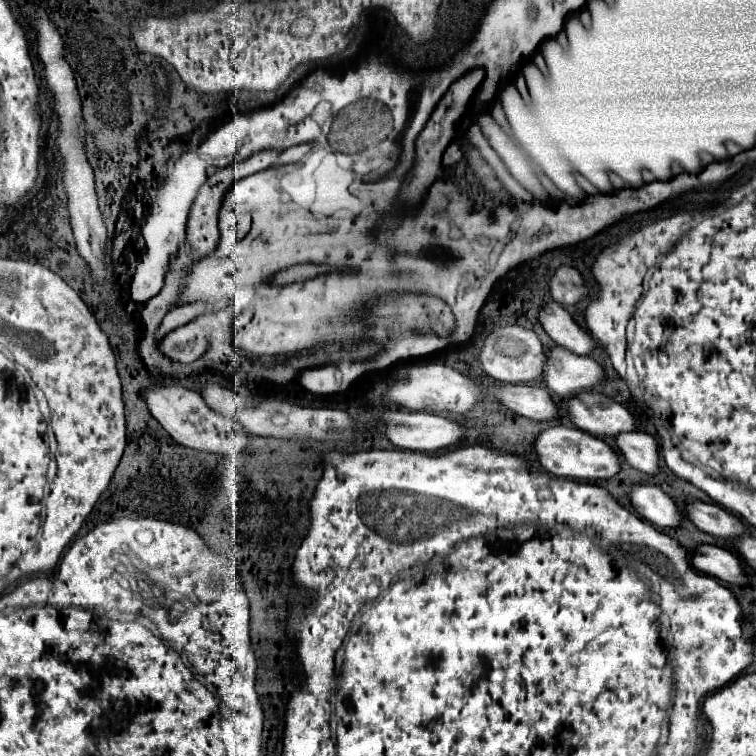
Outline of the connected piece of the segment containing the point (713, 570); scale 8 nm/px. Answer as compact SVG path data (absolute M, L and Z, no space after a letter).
M697 545L695 553L691 557L691 565L697 571L711 575L711 577L717 577L727 583L743 585L747 581L743 575L739 557L731 551L715 547L715 545Z

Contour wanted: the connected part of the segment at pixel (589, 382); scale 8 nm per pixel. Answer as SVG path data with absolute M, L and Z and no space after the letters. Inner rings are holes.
M555 345L545 363L543 381L547 389L561 397L571 397L585 391L603 379L603 369L587 355L571 353L569 349Z

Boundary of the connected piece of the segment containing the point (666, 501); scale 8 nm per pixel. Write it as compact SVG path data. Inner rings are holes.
M633 485L629 489L629 503L633 509L653 525L665 529L665 527L679 527L681 513L675 505L675 501L665 495L655 485Z

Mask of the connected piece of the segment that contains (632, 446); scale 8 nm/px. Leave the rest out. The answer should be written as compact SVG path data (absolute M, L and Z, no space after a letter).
M625 431L625 433L615 435L615 443L619 447L619 453L625 457L625 461L631 467L643 473L657 473L659 451L651 435L639 433L639 431Z

